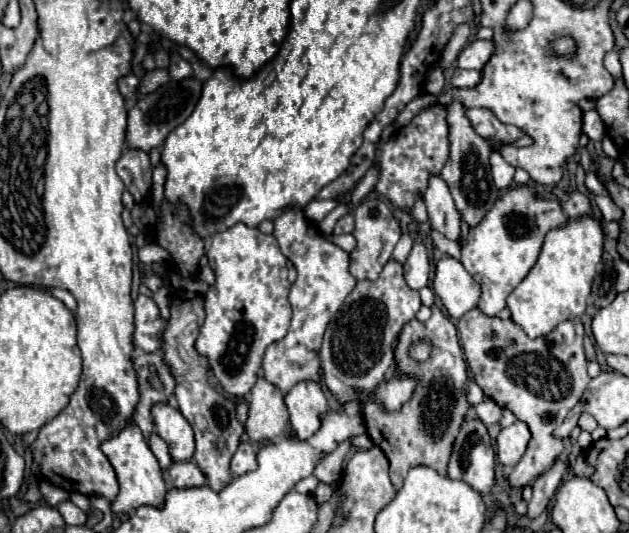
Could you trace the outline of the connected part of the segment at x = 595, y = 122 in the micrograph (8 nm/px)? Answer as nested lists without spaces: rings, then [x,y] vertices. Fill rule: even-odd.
[[[589,110],[583,114],[583,132],[595,142],[605,136],[605,124],[595,110]]]

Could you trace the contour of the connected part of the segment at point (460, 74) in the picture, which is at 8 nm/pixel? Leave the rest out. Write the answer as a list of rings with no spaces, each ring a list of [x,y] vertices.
[[[455,68],[453,70],[453,76],[451,76],[451,84],[455,88],[473,88],[479,80],[481,80],[481,72],[477,72],[477,70],[461,70],[461,68]]]

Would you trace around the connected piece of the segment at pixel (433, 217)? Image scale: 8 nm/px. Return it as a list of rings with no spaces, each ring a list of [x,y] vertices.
[[[433,176],[429,180],[429,188],[425,192],[425,204],[427,204],[431,228],[441,232],[449,240],[459,240],[461,218],[453,204],[451,192],[441,176]]]

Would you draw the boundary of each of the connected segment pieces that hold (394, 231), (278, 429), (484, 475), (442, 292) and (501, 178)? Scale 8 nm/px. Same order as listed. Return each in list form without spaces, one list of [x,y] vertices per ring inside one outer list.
[[[363,200],[355,208],[353,218],[355,218],[353,236],[357,240],[357,248],[349,254],[349,272],[357,280],[377,280],[377,276],[381,274],[383,266],[391,260],[391,252],[393,252],[395,244],[399,242],[401,228],[393,220],[391,208],[383,200]]]
[[[259,378],[249,394],[249,418],[245,422],[251,442],[269,442],[275,436],[283,436],[287,420],[289,412],[283,394],[265,378]]]
[[[465,420],[455,440],[447,476],[465,480],[473,490],[487,496],[495,486],[495,450],[481,420]]]
[[[449,256],[437,262],[433,290],[441,298],[449,316],[455,319],[477,308],[479,298],[481,298],[481,288],[473,280],[473,276],[465,272],[459,260],[449,258]]]
[[[497,150],[491,152],[491,172],[493,172],[493,180],[495,180],[497,188],[501,188],[501,190],[511,188],[515,168],[511,164],[507,164]]]

